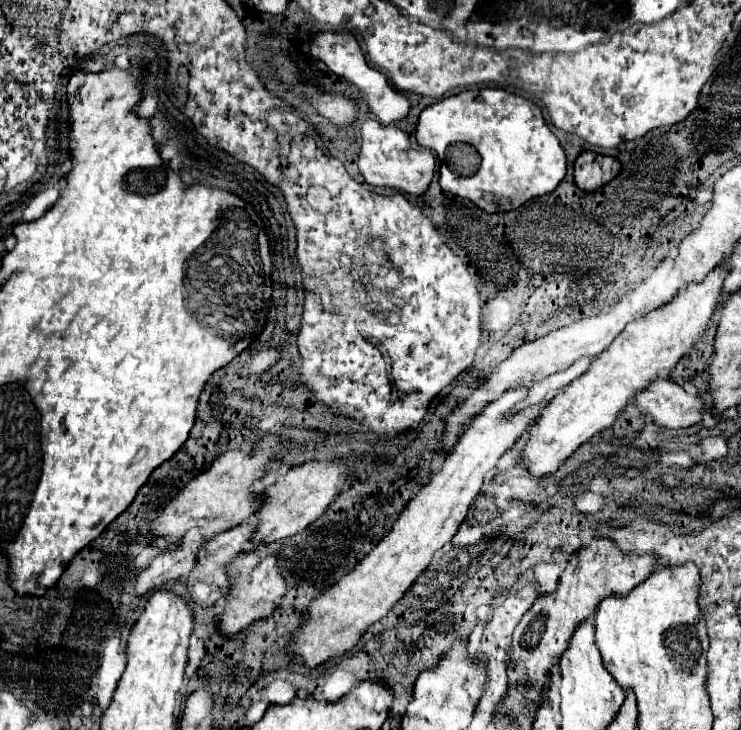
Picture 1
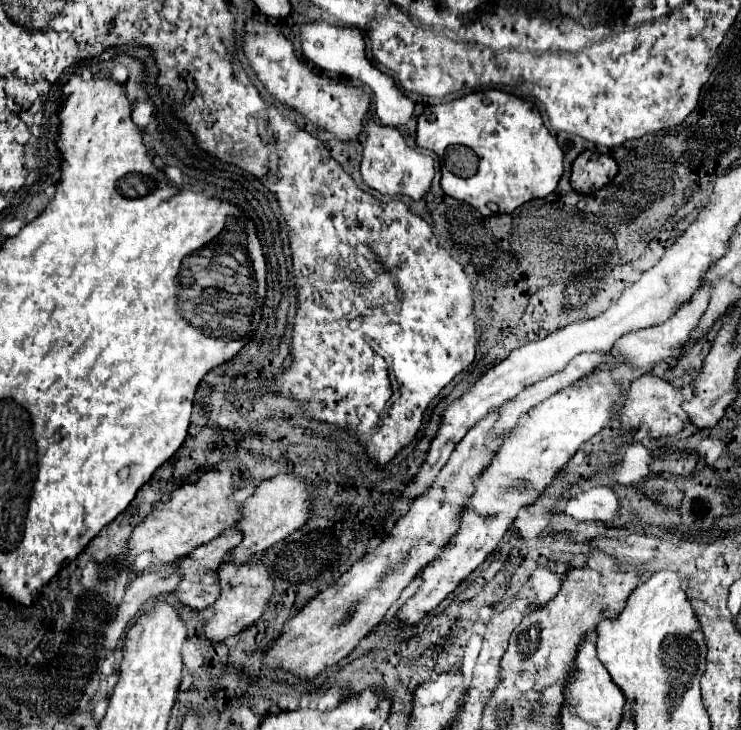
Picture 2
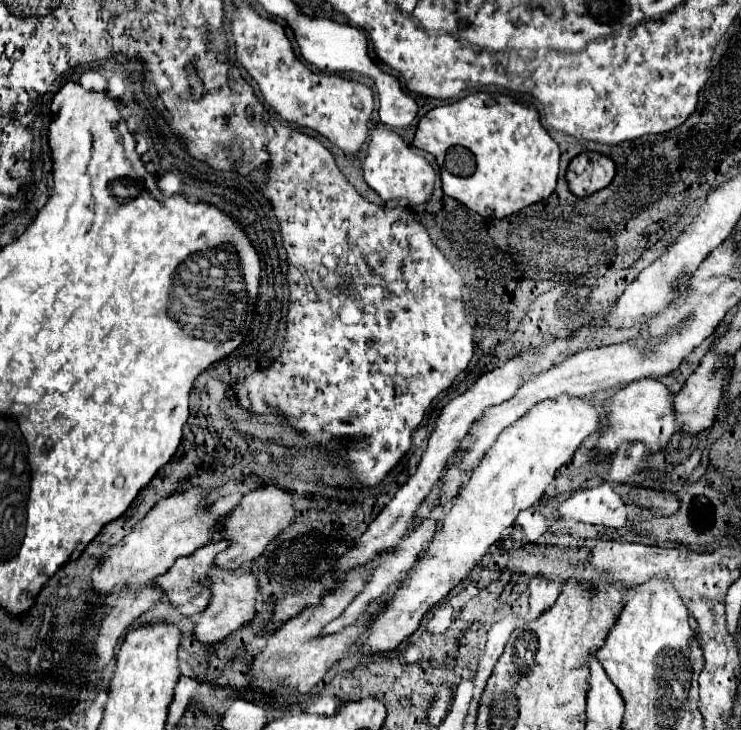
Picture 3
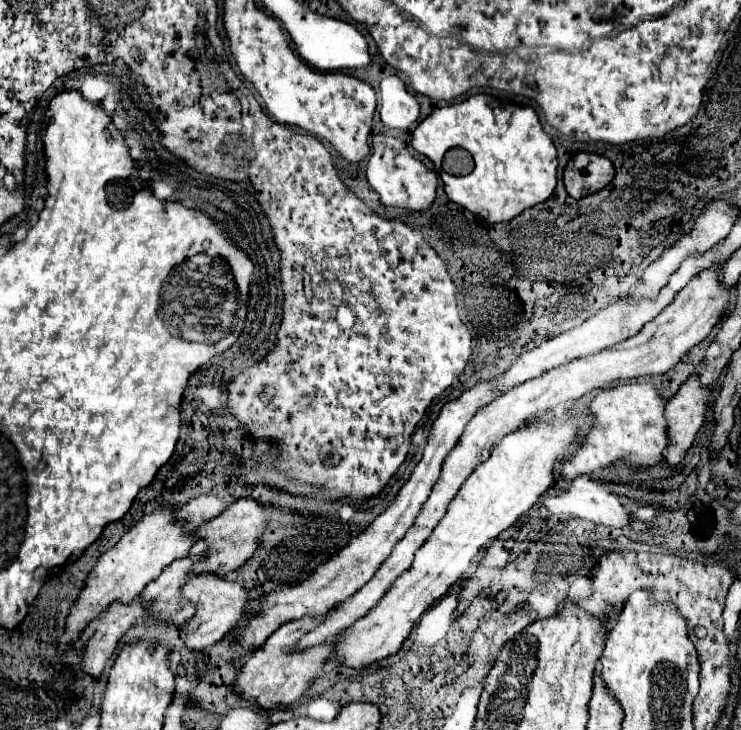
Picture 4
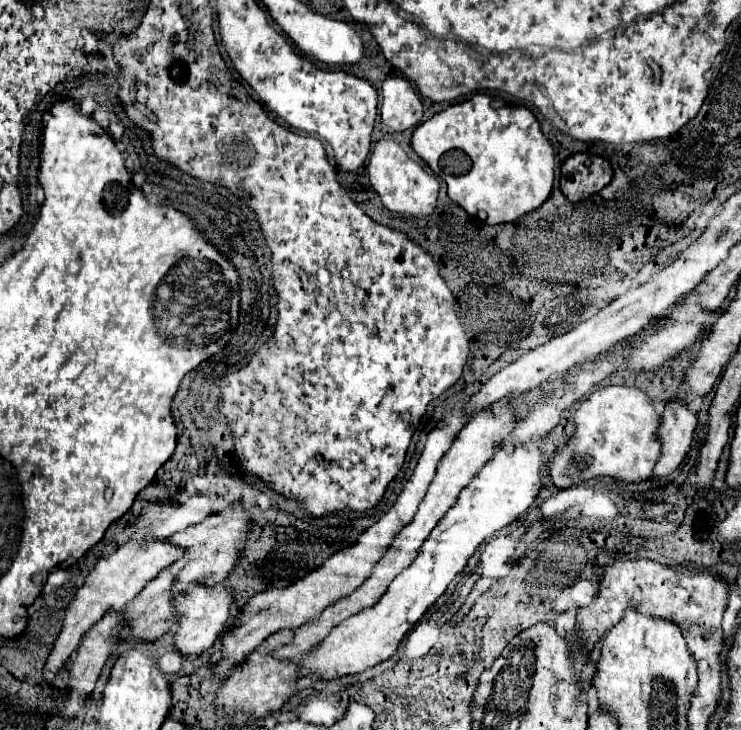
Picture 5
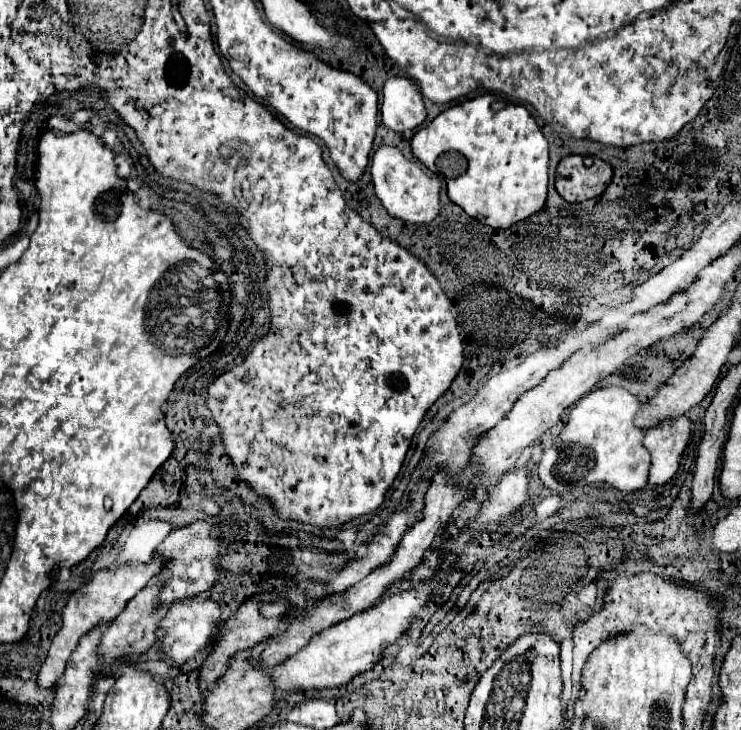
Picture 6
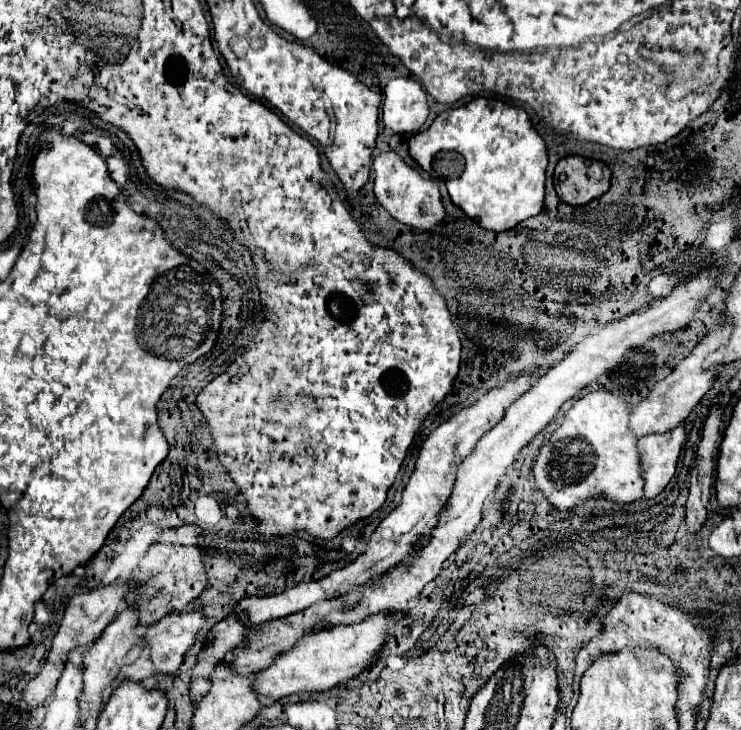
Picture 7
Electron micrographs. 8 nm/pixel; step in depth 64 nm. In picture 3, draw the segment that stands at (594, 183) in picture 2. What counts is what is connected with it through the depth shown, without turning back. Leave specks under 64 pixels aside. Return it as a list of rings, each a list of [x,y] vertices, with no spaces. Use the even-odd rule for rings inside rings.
[[[584,152],[572,158],[566,170],[566,182],[574,196],[584,198],[606,188],[616,174],[616,164],[598,152]]]

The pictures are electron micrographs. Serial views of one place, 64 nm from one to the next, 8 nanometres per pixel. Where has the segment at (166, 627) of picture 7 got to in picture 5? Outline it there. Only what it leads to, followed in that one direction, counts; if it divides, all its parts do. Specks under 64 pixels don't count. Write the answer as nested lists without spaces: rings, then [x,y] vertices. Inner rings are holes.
[[[192,586],[184,596],[178,594],[172,600],[172,606],[176,610],[178,616],[178,626],[174,630],[174,648],[182,654],[182,656],[192,656],[192,654],[202,654],[206,652],[216,638],[226,630],[228,624],[228,614],[232,608],[232,592],[226,590],[224,586],[214,586],[214,588],[206,588],[206,586]]]

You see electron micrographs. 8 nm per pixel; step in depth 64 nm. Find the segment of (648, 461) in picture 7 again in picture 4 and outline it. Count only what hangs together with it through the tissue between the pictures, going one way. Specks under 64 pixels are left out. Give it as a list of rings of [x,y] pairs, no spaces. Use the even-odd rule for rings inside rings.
[[[692,374],[676,396],[666,404],[664,416],[668,418],[668,448],[664,456],[666,466],[678,466],[686,450],[692,446],[698,428],[704,424],[710,388],[702,388],[696,374]]]

